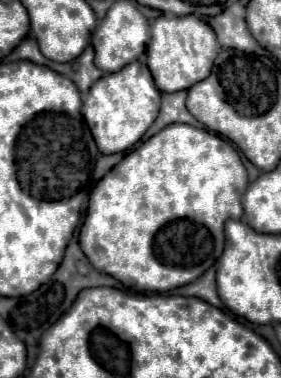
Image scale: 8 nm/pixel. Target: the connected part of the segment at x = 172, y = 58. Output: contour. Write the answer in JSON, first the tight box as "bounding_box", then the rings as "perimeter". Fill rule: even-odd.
{"bounding_box":[147,16,219,92],"perimeter":[[[159,16],[151,26],[151,42],[147,46],[147,66],[161,92],[179,92],[205,80],[219,54],[213,28],[197,16]]]}

